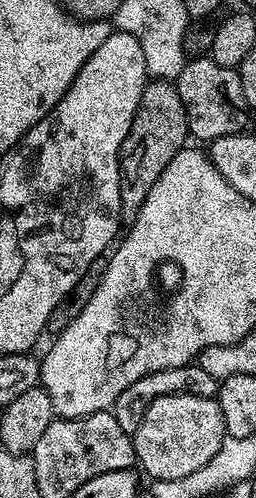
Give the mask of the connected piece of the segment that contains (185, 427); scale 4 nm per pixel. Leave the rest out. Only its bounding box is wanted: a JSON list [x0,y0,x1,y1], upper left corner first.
[133,394,228,481]

